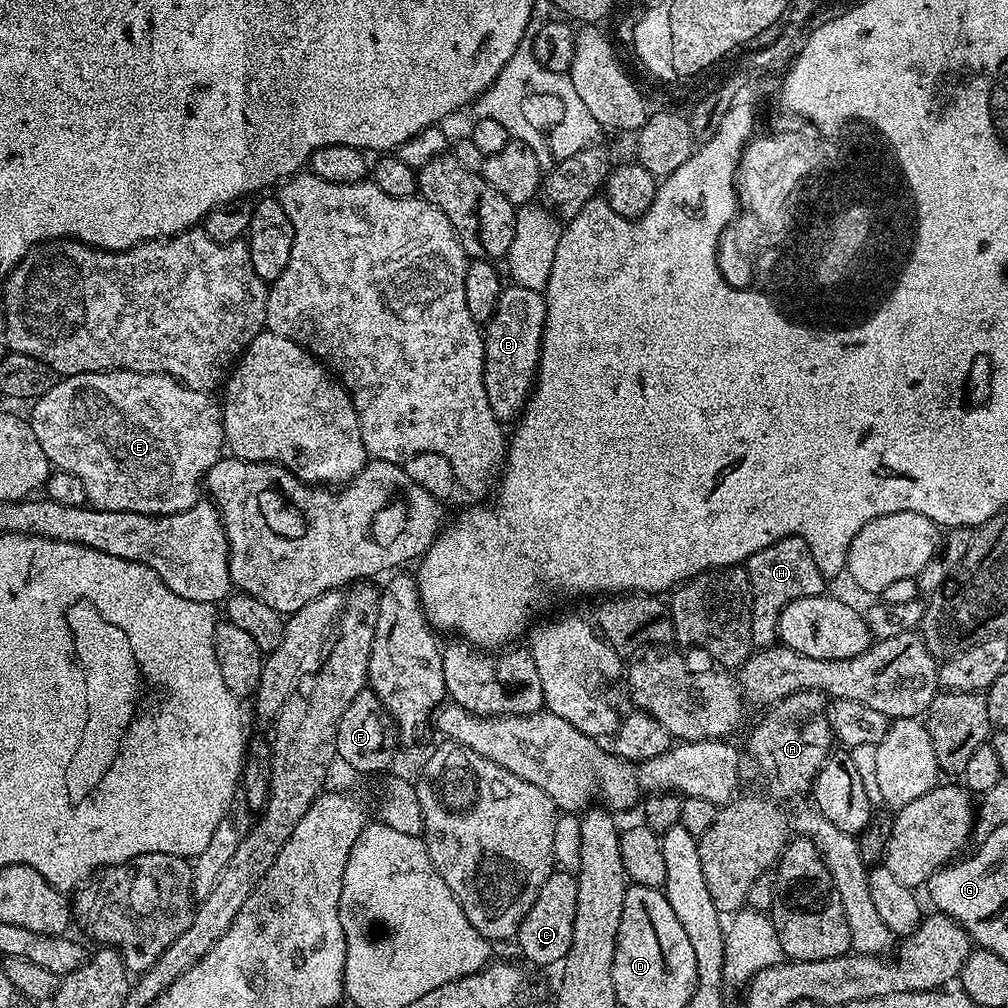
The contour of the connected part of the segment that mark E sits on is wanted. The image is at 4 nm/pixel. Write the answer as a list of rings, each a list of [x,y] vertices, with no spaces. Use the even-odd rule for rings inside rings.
[[[83,372],[57,379],[56,385],[46,390],[46,394],[31,401],[30,423],[34,430],[34,438],[38,438],[38,446],[42,446],[42,454],[46,454],[49,465],[61,472],[74,474],[74,478],[82,482],[82,490],[86,490],[86,501],[91,507],[147,516],[173,516],[182,510],[190,510],[190,506],[194,506],[196,501],[201,499],[202,485],[205,483],[210,466],[221,460],[225,451],[224,413],[217,397],[216,400],[214,397],[215,395],[194,390],[173,376],[161,372]]]

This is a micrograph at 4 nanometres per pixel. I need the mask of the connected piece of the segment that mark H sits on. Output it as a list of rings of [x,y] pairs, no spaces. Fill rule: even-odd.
[[[787,536],[755,552],[746,567],[752,587],[750,638],[757,649],[771,648],[778,640],[778,622],[784,607],[798,598],[821,595],[822,588],[816,585],[822,579],[820,566],[807,540]]]

